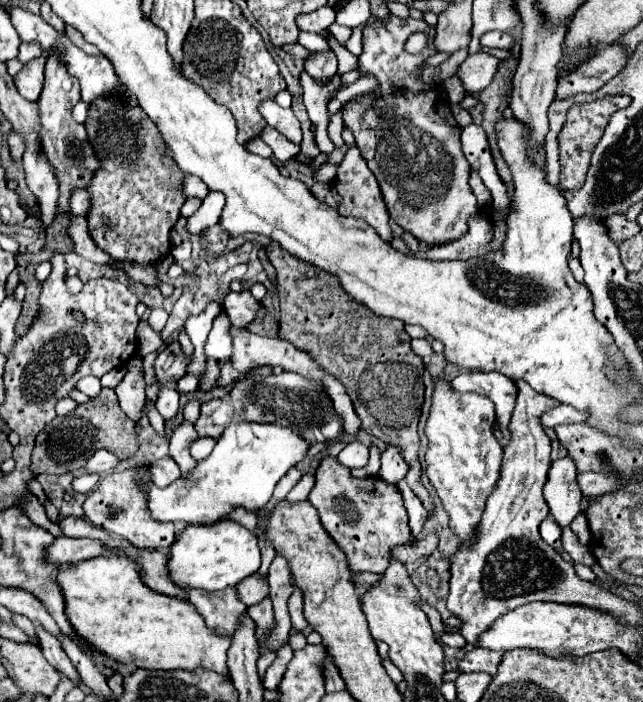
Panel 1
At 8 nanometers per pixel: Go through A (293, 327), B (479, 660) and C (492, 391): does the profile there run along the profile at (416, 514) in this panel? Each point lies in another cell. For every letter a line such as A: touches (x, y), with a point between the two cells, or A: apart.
A: touches (417, 496)
B: apart
C: apart

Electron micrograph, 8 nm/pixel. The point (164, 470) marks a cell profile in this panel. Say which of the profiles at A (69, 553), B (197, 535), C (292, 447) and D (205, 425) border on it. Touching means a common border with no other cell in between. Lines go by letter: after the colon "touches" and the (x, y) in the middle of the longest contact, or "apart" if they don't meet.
A: apart
B: apart
C: touches (160, 487)
D: apart

